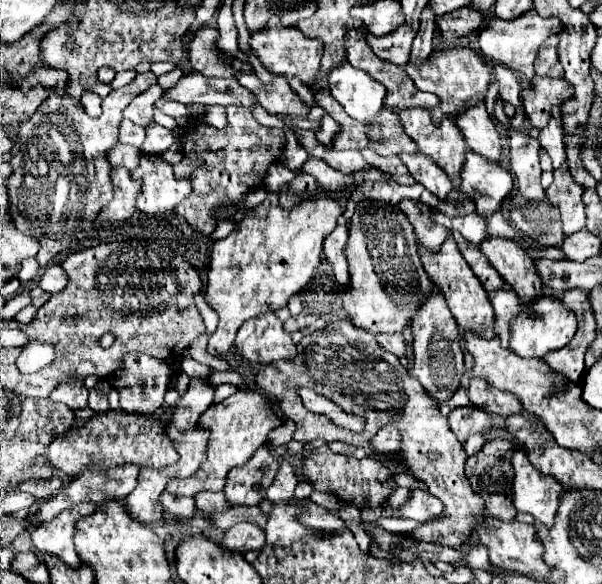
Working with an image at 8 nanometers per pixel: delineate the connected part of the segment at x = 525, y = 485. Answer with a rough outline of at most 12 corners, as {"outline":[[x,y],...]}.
{"outline":[[514,452],[514,508],[546,528],[568,492]]}

